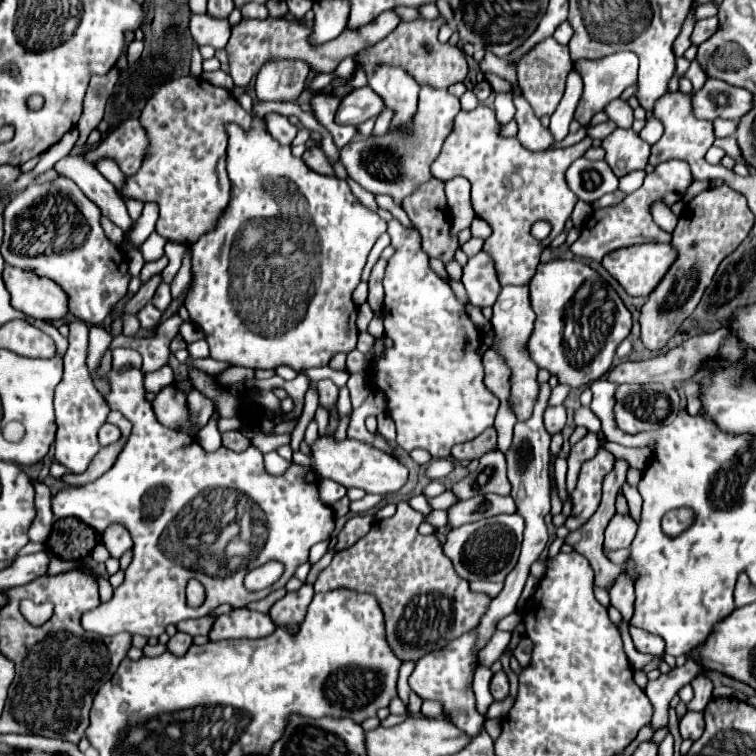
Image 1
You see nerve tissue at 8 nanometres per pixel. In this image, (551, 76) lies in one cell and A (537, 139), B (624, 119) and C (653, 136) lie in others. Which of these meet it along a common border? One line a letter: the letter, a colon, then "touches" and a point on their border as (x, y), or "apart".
A: touches (529, 105)
B: apart
C: apart

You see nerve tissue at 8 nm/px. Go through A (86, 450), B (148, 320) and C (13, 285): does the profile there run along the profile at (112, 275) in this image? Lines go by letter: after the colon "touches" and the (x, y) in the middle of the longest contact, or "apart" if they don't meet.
A: touches (83, 321)
B: apart
C: touches (45, 277)

